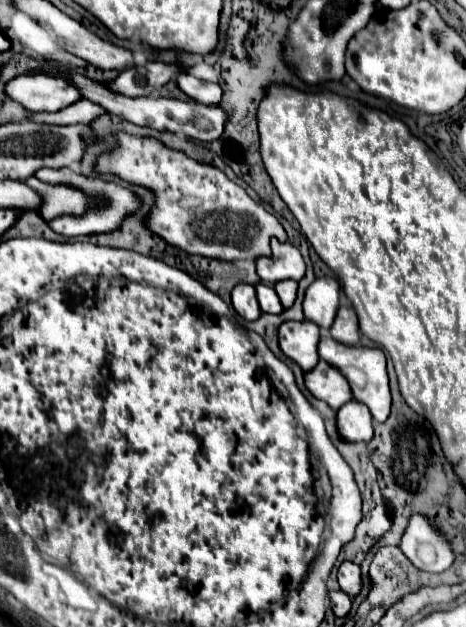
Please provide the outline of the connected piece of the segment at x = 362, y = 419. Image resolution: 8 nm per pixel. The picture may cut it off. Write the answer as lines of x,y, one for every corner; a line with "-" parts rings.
357,400
347,402
337,410
337,430
347,442
369,442
373,438
371,412

